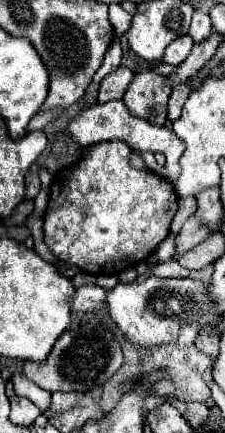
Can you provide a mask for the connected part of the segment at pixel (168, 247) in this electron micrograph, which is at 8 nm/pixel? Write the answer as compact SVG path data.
M173 233L157 247L157 259L159 261L169 261L169 259L177 259L177 251L175 251L175 243L173 243Z

